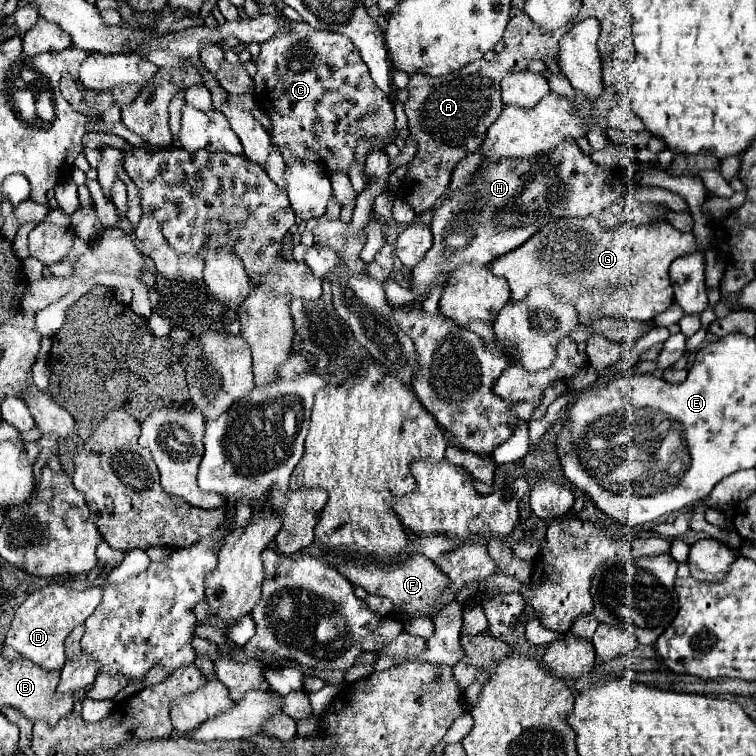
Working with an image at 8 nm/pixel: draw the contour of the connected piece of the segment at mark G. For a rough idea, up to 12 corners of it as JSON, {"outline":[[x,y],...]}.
{"outline":[[558,218],[490,262],[510,300],[552,288],[580,318],[652,320],[670,264],[668,222]]}

